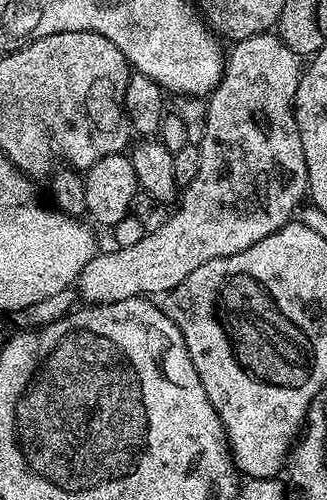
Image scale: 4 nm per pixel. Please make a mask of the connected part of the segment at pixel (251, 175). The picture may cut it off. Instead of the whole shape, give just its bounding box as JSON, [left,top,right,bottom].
[77,32,308,305]

